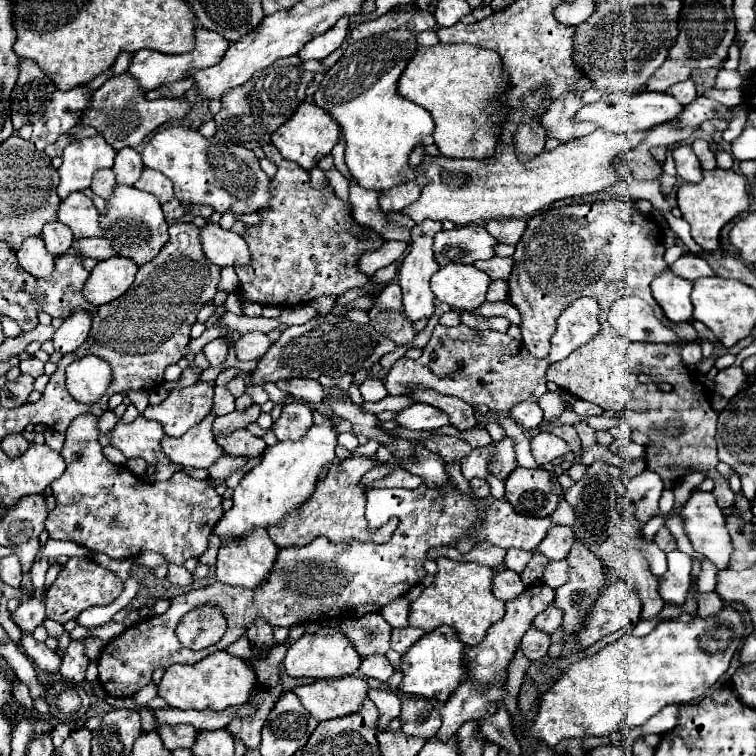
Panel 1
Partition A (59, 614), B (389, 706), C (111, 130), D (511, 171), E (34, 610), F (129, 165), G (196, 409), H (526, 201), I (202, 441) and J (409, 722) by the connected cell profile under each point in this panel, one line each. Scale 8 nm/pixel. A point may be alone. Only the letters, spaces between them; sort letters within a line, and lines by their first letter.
A
B
C
D H
E
F
G
I
J

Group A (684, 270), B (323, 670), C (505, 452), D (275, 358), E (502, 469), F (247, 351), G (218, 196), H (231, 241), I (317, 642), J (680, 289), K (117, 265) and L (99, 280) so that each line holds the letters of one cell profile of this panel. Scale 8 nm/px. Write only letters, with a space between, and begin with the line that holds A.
A
B I
C E
D
F
G
H
J
K L

